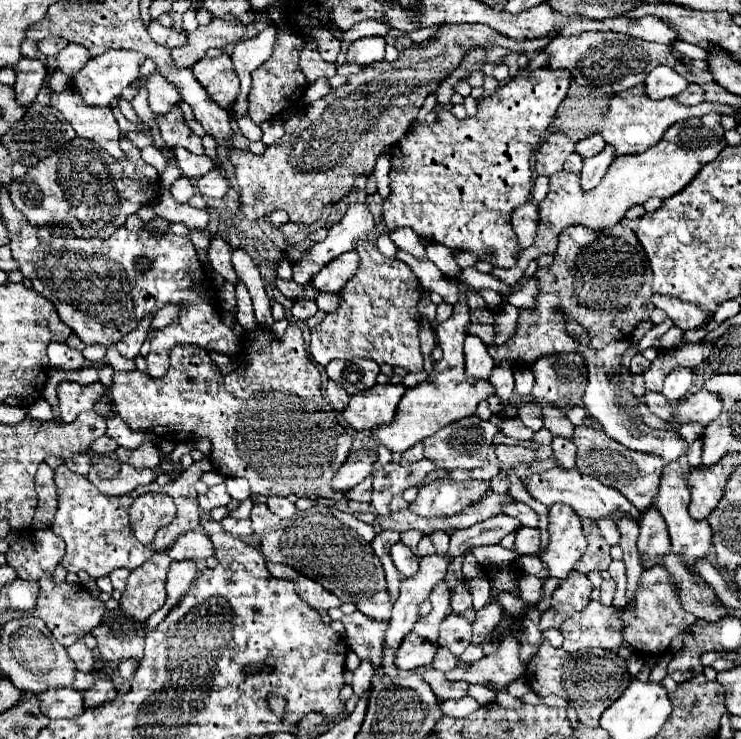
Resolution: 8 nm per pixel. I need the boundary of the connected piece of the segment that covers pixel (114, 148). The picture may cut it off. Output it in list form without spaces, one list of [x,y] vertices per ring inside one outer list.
[[[73,90],[53,94],[51,106],[55,106],[65,116],[65,120],[73,126],[79,138],[97,142],[103,150],[113,156],[113,160],[125,158],[125,152],[119,146],[121,130],[111,108],[87,106],[81,96],[77,96]]]

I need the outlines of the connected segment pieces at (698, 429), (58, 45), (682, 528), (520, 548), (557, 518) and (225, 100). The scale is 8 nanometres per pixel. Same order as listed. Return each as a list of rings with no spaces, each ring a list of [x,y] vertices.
[[[690,422],[686,425],[688,433],[679,433],[682,438],[688,443],[692,443],[696,439],[700,438],[704,432],[704,427],[698,422]]]
[[[45,38],[39,42],[39,50],[45,54],[45,56],[55,56],[59,54],[69,42],[65,38]]]
[[[671,462],[665,466],[665,472],[661,474],[661,490],[657,490],[657,496],[653,498],[653,506],[661,512],[663,520],[667,522],[669,526],[669,536],[671,536],[671,552],[677,554],[677,552],[685,552],[689,562],[687,566],[691,566],[697,558],[705,558],[711,550],[711,526],[707,520],[699,522],[699,520],[693,520],[687,512],[687,506],[689,506],[689,486],[687,486],[687,480],[681,472],[681,468],[677,466],[677,462]]]
[[[521,528],[513,550],[519,554],[537,554],[541,548],[541,530],[539,528]]]
[[[565,504],[551,506],[547,518],[549,518],[547,526],[549,544],[537,556],[541,564],[547,568],[547,580],[549,578],[565,580],[565,576],[571,572],[575,562],[581,558],[581,554],[587,548],[581,530],[581,520]]]
[[[209,50],[201,62],[193,64],[191,70],[221,108],[227,110],[229,104],[235,102],[239,94],[239,78],[233,72],[233,64],[227,52]]]

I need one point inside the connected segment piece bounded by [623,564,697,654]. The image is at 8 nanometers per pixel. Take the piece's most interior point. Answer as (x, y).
(657, 617)

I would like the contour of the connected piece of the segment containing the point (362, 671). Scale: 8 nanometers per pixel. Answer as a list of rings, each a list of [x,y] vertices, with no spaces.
[[[363,660],[363,662],[359,664],[359,668],[355,670],[355,676],[353,676],[353,682],[351,682],[353,692],[355,692],[357,698],[359,698],[361,694],[365,694],[365,692],[371,688],[371,674],[373,674],[371,664]]]

